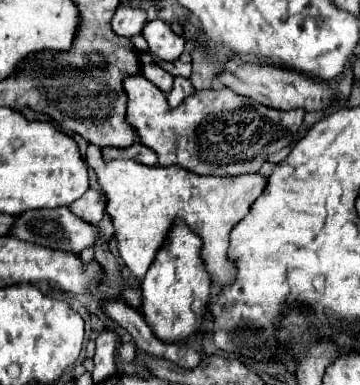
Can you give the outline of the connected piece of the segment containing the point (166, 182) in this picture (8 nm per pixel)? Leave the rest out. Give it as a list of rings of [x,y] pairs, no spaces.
[[[90,144],[86,162],[94,168],[98,182],[108,200],[108,214],[112,216],[118,240],[118,252],[134,278],[142,280],[154,262],[158,250],[164,246],[172,224],[182,220],[202,240],[202,262],[212,278],[212,284],[220,288],[230,286],[236,278],[236,262],[228,256],[230,230],[240,222],[254,200],[266,188],[264,174],[248,174],[236,178],[214,178],[190,174],[182,166],[144,166],[132,160],[114,160],[104,164],[100,148]]]

